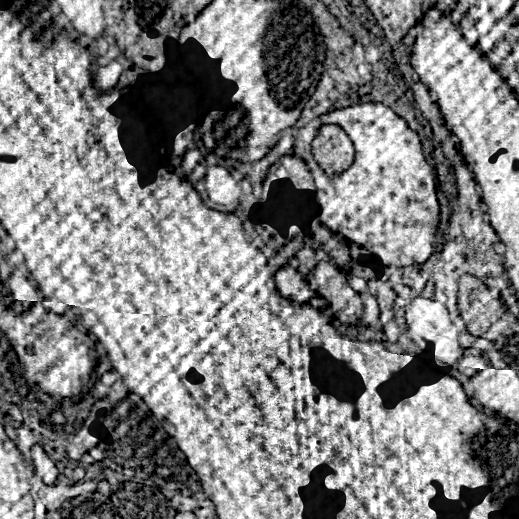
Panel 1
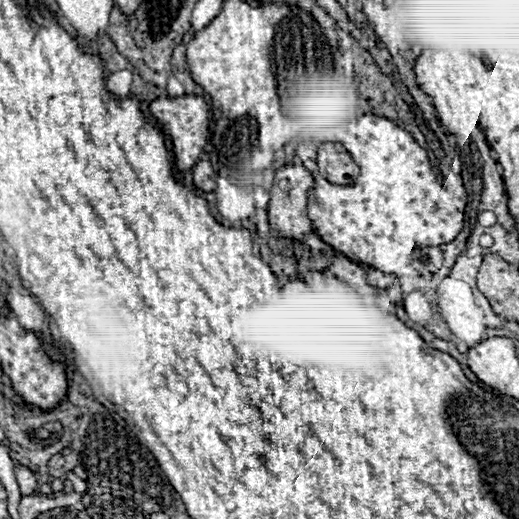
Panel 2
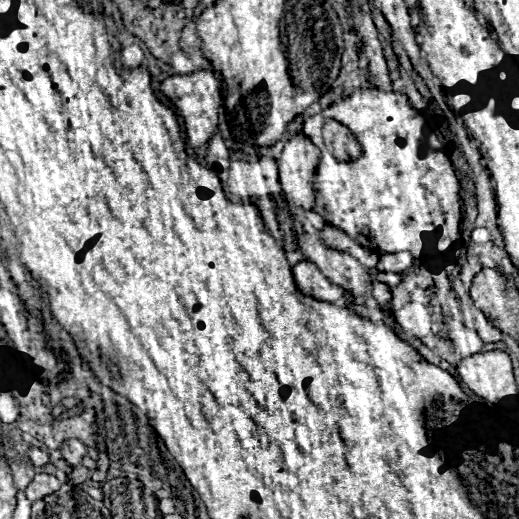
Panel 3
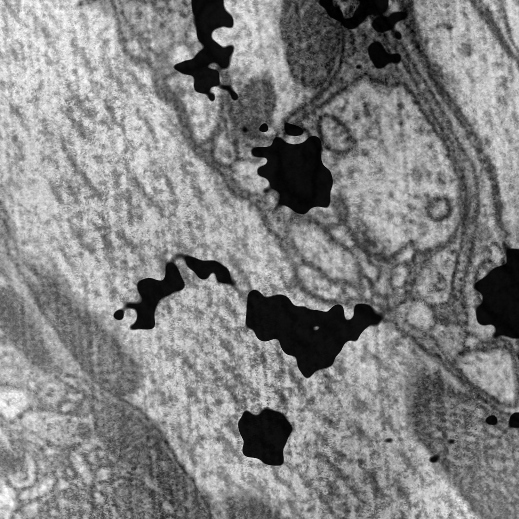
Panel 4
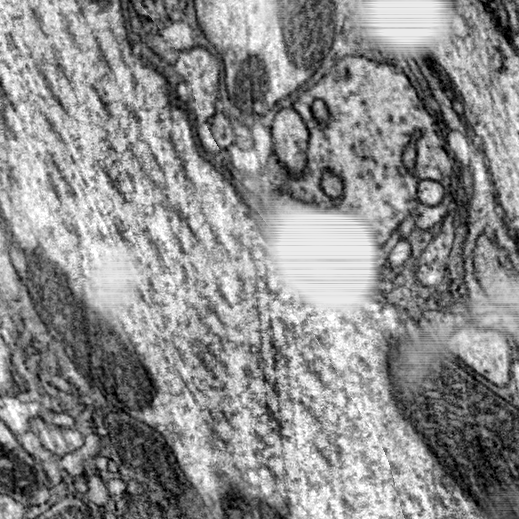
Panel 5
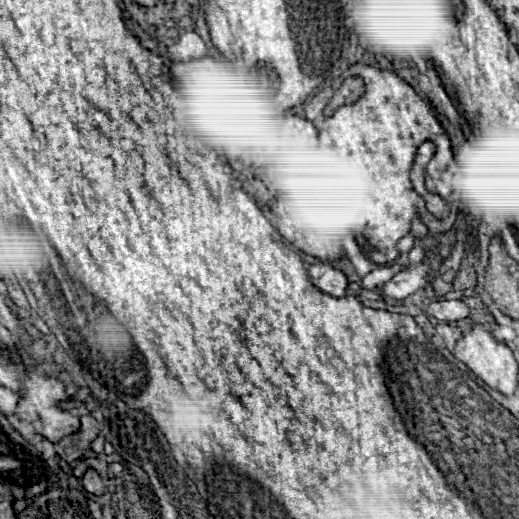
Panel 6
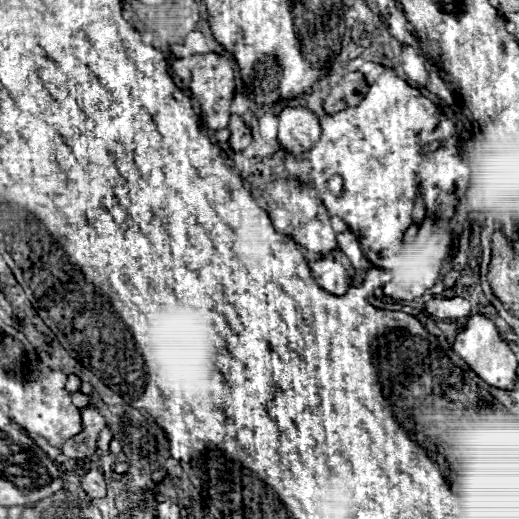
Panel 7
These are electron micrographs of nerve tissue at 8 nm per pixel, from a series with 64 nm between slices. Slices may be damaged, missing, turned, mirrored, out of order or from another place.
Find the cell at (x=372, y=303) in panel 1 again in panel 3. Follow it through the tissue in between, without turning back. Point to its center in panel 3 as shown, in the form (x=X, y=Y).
(x=383, y=295)

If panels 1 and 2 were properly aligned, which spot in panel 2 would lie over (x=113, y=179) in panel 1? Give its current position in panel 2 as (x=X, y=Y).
(x=119, y=198)

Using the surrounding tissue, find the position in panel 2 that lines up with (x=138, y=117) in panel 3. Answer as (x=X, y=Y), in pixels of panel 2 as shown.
(x=130, y=134)

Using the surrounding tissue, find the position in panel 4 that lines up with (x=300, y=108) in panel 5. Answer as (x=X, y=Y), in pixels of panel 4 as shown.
(x=308, y=122)

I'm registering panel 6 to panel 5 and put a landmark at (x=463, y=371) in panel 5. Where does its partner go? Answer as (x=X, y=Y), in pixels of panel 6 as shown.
(x=471, y=385)

